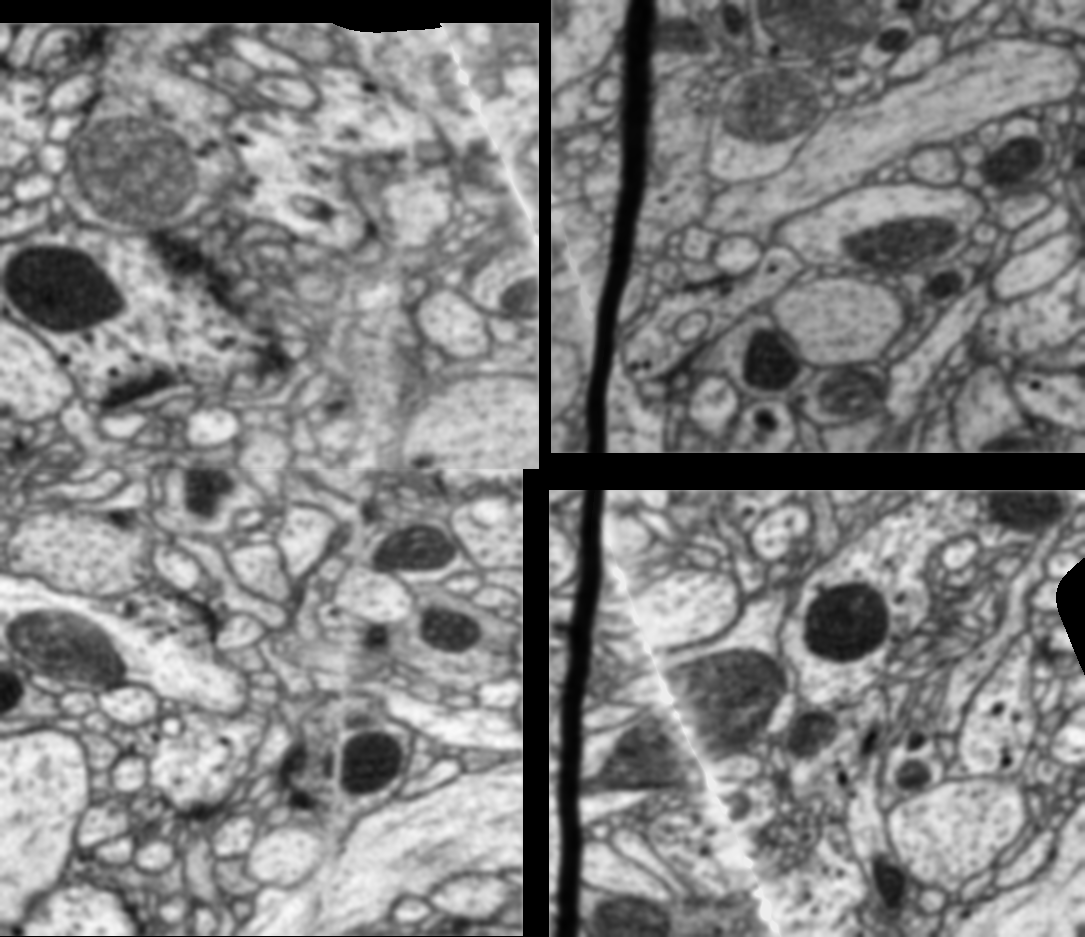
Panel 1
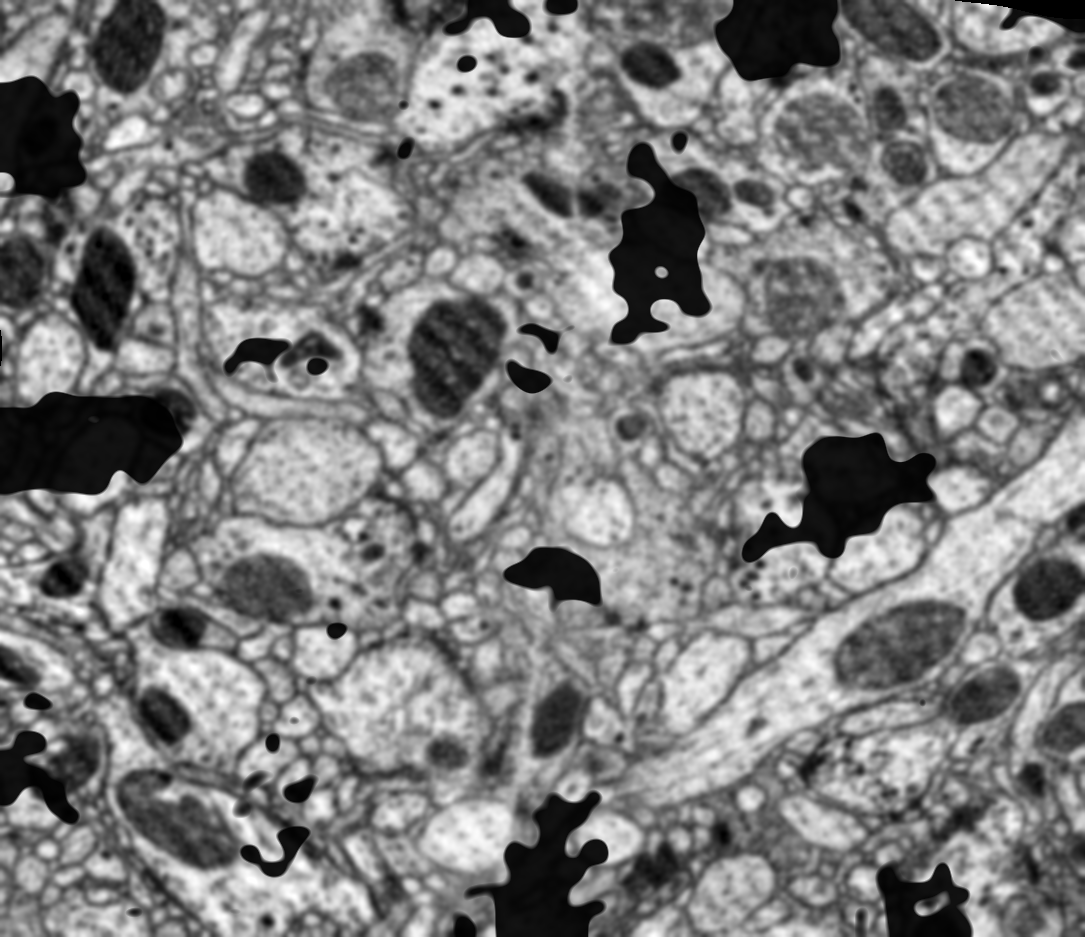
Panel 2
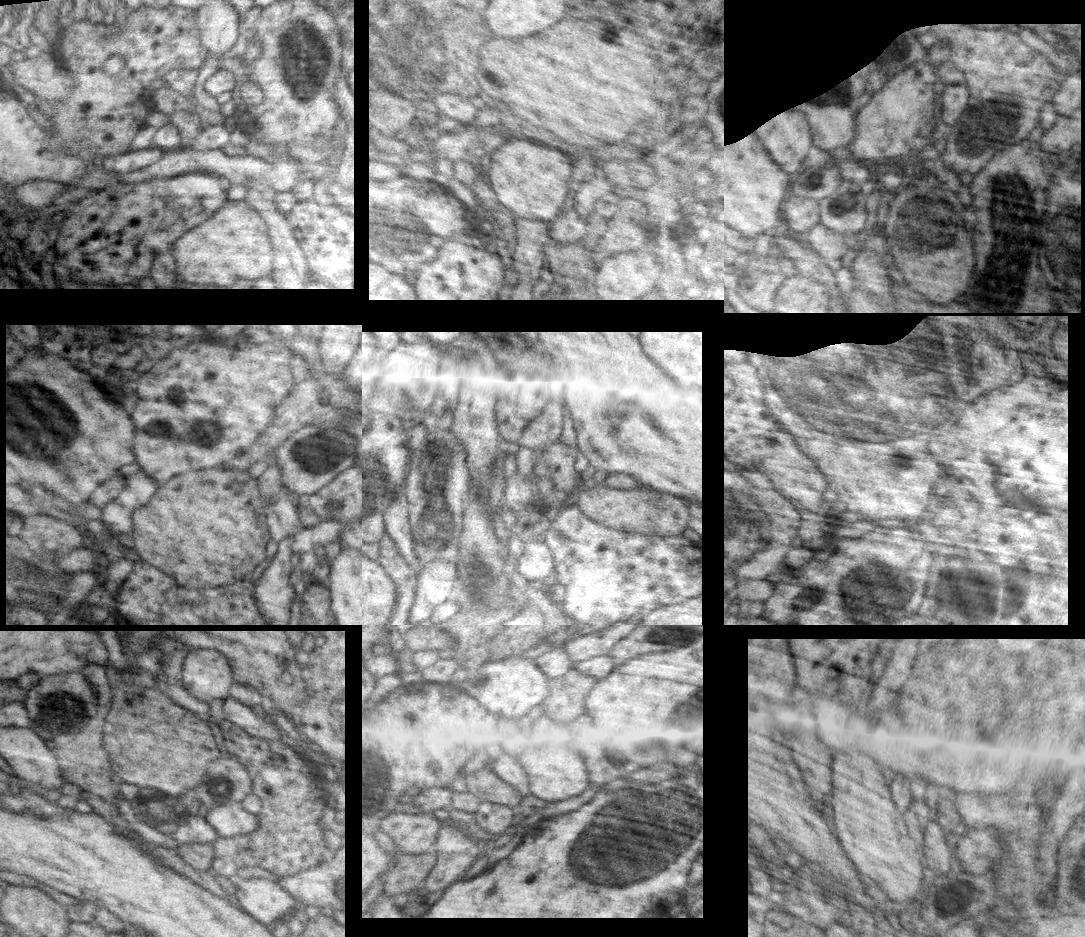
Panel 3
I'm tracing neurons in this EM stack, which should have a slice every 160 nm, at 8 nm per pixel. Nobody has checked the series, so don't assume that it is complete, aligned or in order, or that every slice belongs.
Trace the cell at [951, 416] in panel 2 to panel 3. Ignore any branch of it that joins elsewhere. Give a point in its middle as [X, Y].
[231, 820]

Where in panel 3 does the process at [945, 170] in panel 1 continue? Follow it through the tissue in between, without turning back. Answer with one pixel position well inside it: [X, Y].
[798, 300]

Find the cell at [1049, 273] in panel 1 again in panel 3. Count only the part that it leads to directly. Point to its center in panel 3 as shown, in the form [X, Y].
[30, 758]

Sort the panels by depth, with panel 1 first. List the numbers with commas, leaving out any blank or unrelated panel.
1, 2, 3

